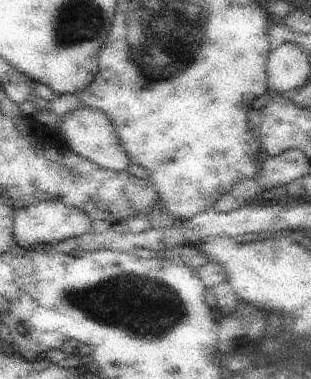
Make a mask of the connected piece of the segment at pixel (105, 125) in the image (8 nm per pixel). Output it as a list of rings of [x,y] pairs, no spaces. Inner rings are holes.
[[[83,104],[74,112],[64,116],[59,126],[67,139],[68,146],[76,154],[114,172],[126,171],[131,166],[128,155],[116,134],[112,119],[103,110]]]

